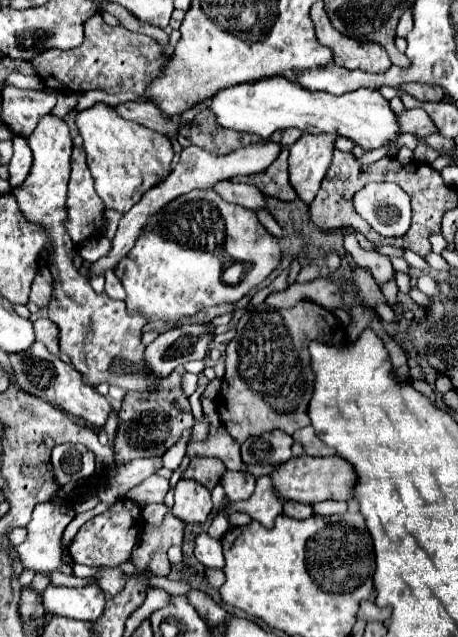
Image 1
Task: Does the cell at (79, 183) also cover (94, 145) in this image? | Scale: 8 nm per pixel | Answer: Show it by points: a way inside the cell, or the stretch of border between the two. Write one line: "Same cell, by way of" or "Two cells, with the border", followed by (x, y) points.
Two cells, with the border (82, 147), (86, 153), (86, 162), (93, 176), (97, 195), (101, 197), (106, 209)

